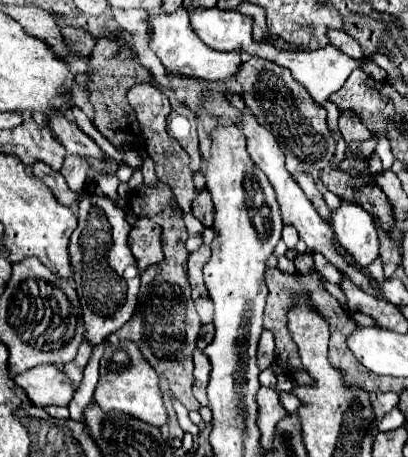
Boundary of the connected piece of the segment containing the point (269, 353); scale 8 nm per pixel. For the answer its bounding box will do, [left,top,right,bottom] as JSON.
[257,331,275,369]

